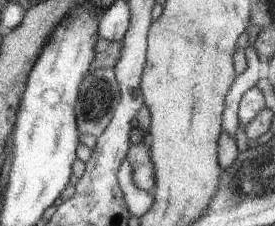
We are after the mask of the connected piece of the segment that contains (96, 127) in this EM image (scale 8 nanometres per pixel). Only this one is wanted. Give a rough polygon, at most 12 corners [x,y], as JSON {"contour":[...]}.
{"contour":[[113,68],[79,87],[79,135],[106,131],[121,93]]}

